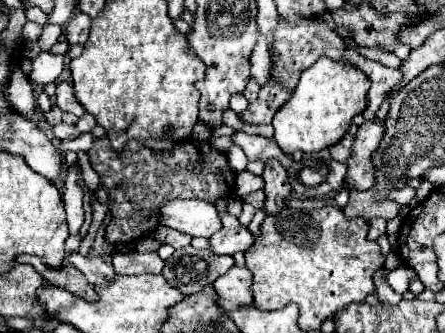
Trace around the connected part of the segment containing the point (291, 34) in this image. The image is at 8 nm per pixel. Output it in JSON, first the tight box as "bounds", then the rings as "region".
{"bounds":[269,16,347,92],"region":[[[319,16],[303,18],[301,24],[287,24],[285,18],[279,18],[277,28],[273,30],[273,46],[269,52],[271,52],[269,80],[277,82],[279,86],[285,86],[285,90],[293,92],[299,82],[299,74],[305,68],[315,64],[317,58],[321,58],[321,56],[327,56],[335,62],[343,60],[343,54],[347,52],[347,44],[337,32],[333,32],[329,26],[325,26]]]}

